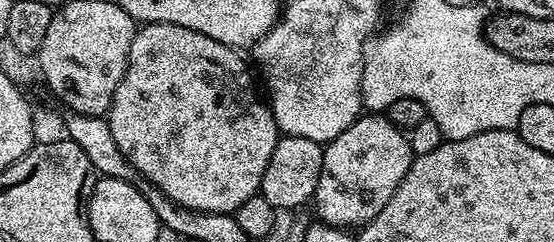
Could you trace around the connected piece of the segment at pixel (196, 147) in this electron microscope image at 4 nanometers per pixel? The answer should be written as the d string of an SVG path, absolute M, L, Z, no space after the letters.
M148 22L140 25L133 36L133 44L129 48L127 67L123 73L121 84L117 84L117 92L111 101L111 108L105 117L109 128L113 132L113 140L117 140L117 148L125 156L127 163L137 171L140 178L148 178L149 181L169 200L181 204L189 210L201 212L221 212L222 214L234 214L249 196L259 193L259 185L265 176L265 168L269 164L269 156L273 156L273 148L279 143L281 131L275 122L274 112L264 99L259 99L255 91L255 82L251 79L251 70L247 62L242 58L240 51L234 46L226 46L209 36L201 36L201 32L193 32L193 28L181 28L181 24L157 24Z

